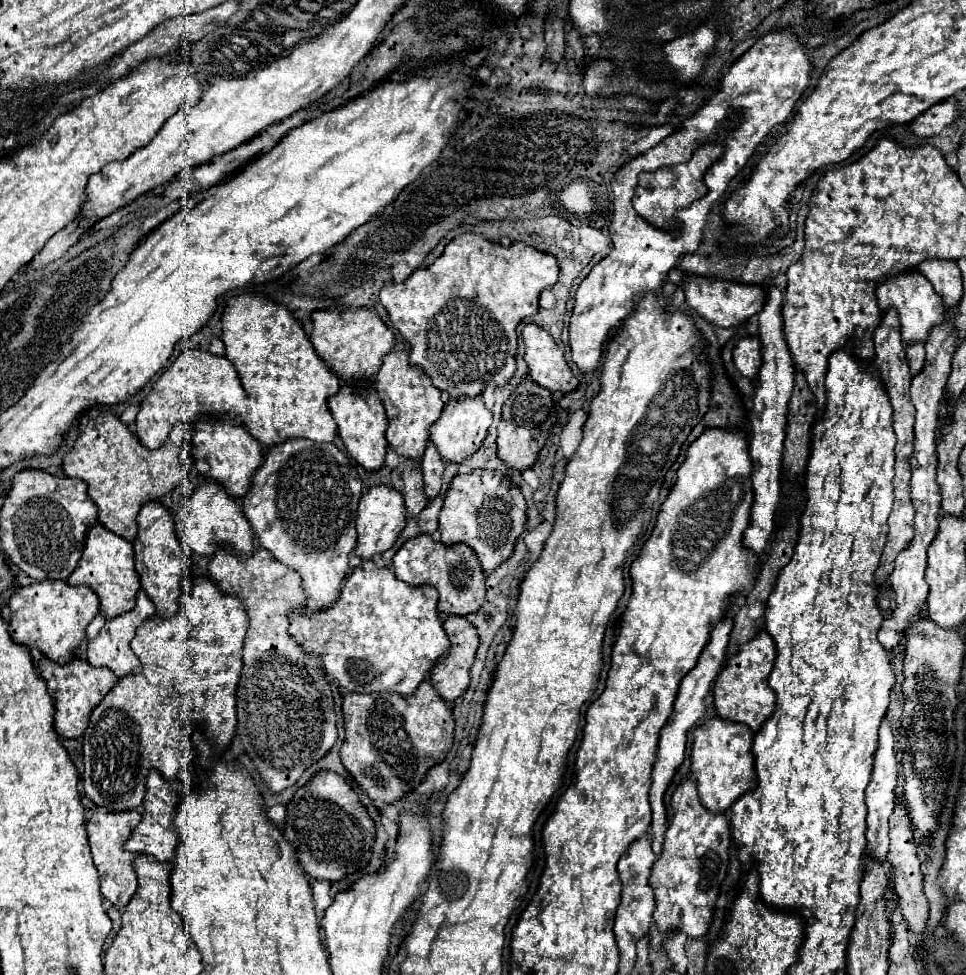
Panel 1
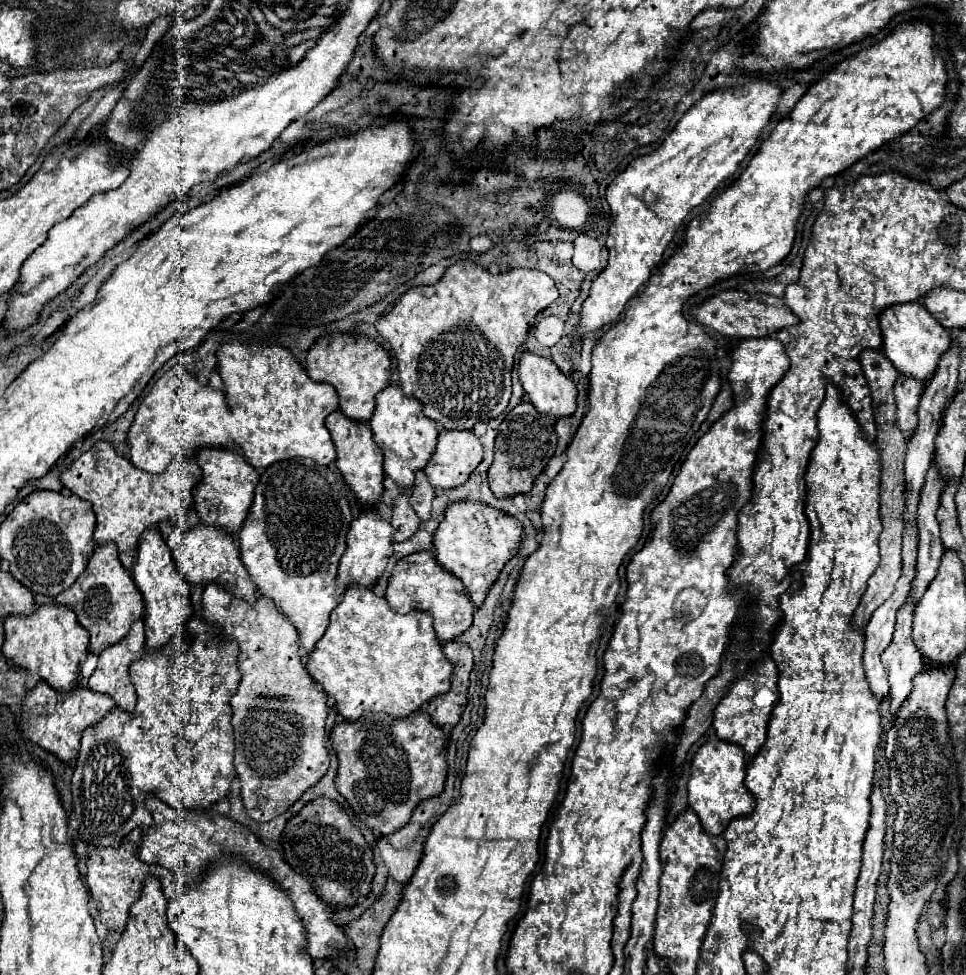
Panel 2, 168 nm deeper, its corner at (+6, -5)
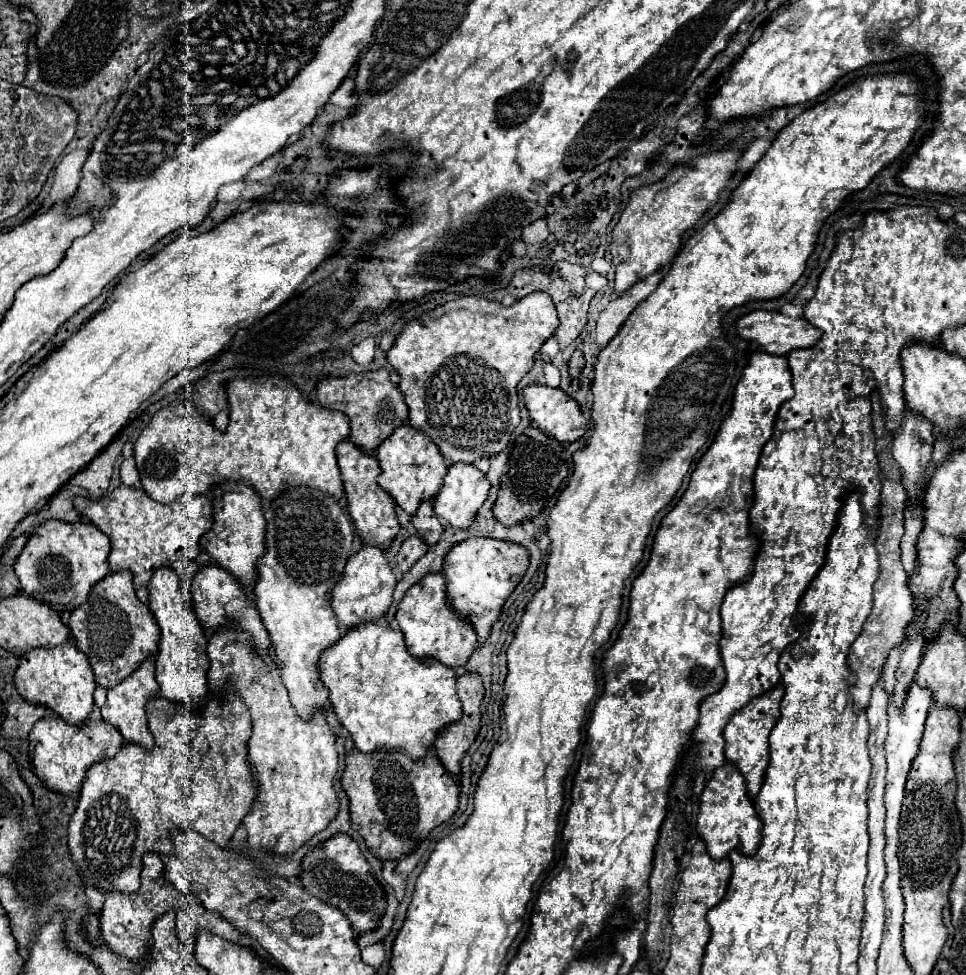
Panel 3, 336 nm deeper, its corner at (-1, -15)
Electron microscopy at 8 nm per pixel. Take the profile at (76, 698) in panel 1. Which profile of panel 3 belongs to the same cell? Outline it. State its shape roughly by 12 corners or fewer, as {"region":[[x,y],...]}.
{"region":[[50,714],[28,742],[34,774],[74,796],[86,770],[122,748],[102,720]]}

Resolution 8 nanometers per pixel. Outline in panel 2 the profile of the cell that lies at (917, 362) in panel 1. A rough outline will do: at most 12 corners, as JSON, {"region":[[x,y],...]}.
{"region":[[901,374],[895,382],[897,426],[905,438],[917,428],[923,382]]}

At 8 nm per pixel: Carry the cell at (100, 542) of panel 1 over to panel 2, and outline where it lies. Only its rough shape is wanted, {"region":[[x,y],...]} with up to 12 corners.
{"region":[[113,542],[97,544],[55,600],[97,654],[143,618],[143,596]]}

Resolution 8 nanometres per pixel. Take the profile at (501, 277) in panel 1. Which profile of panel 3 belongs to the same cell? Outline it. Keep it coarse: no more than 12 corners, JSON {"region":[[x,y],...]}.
{"region":[[544,292],[462,296],[388,352],[446,464],[500,454],[558,328]]}

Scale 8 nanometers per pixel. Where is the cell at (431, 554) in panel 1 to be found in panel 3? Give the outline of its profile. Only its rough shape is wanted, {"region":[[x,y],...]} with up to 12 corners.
{"region":[[428,574],[398,606],[408,652],[466,666],[476,632]]}

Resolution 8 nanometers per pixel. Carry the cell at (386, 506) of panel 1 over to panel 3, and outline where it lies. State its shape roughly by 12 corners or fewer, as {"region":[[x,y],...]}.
{"region":[[364,546],[332,588],[342,630],[376,622],[396,578],[382,548]]}

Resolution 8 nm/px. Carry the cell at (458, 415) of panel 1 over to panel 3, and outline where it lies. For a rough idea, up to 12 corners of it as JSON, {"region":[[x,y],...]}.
{"region":[[474,464],[448,468],[434,512],[468,530],[488,498],[488,478]]}

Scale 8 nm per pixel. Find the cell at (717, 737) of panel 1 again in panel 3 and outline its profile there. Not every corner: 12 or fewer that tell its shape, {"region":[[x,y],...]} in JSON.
{"region":[[726,762],[700,796],[696,832],[714,860],[760,844],[746,782]]}

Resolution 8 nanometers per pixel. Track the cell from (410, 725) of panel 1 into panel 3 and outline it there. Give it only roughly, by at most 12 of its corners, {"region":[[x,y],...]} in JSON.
{"region":[[434,750],[346,754],[350,824],[400,860],[458,810]]}

